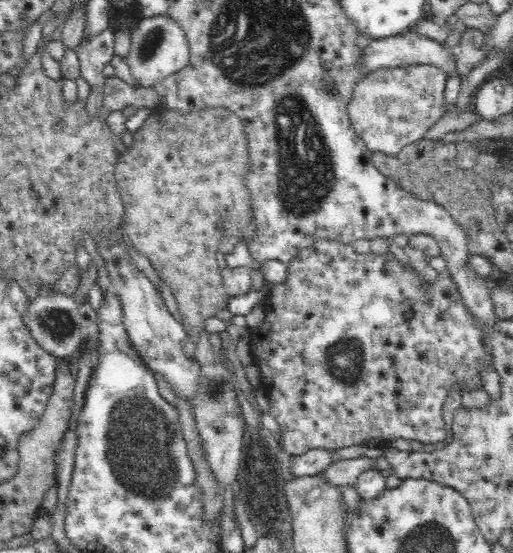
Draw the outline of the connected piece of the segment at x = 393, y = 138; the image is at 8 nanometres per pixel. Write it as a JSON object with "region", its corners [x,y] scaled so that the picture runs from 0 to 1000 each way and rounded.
{"region":[[[830,116],[784,118],[782,121],[741,121],[721,128],[690,159],[678,188],[678,206],[698,246],[729,277],[735,273],[766,280],[801,257],[827,251],[827,242],[864,210],[873,192],[862,184],[862,168],[871,139]]]}

